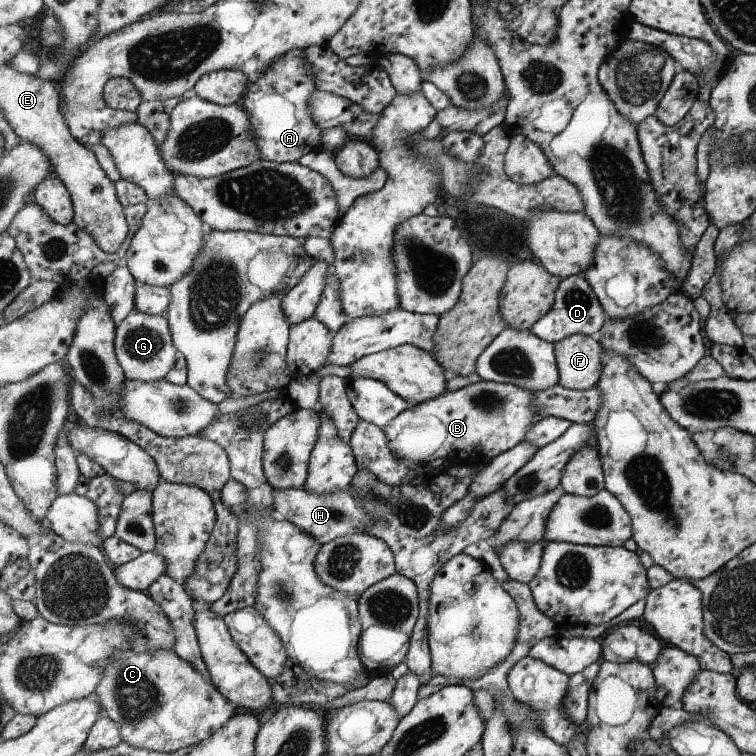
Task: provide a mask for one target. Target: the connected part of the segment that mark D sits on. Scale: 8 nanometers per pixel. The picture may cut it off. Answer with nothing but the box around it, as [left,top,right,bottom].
[531,275,609,346]

